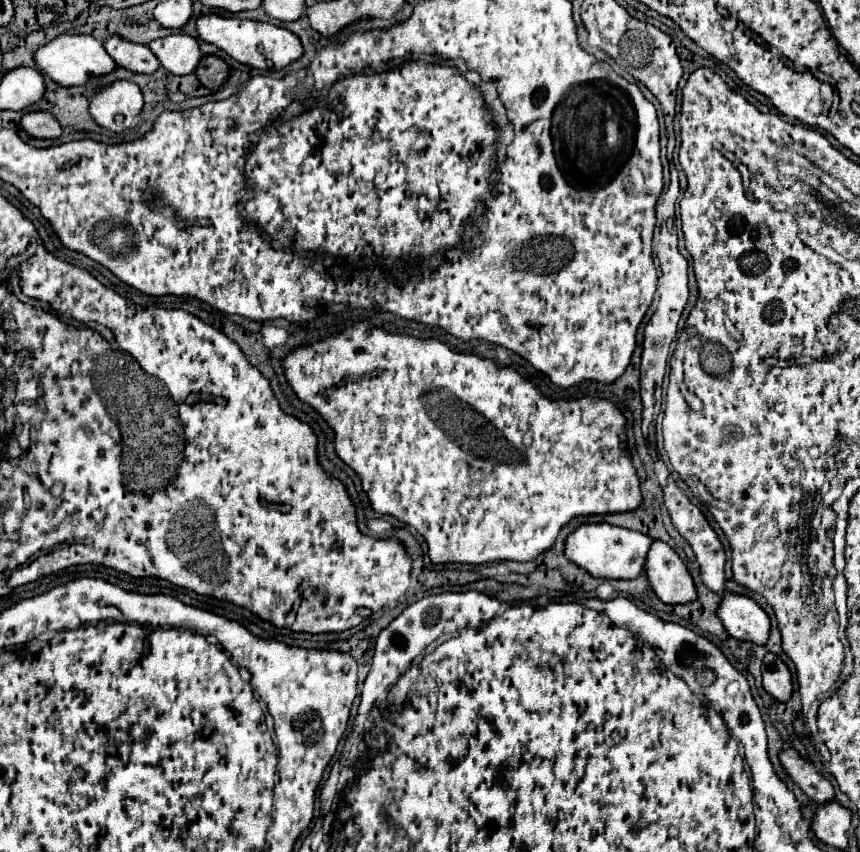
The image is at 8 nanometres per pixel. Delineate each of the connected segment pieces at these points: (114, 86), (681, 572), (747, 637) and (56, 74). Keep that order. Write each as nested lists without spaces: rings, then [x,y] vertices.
[[[113,81],[103,85],[89,99],[89,113],[95,123],[115,133],[131,127],[131,121],[141,107],[141,89],[131,81]]]
[[[651,541],[645,557],[645,577],[663,603],[689,603],[697,597],[687,567],[663,541]]]
[[[727,593],[717,607],[717,617],[721,619],[729,637],[757,645],[767,643],[769,617],[753,599]]]
[[[61,33],[53,41],[37,47],[37,51],[33,53],[33,61],[39,73],[51,77],[55,83],[65,85],[65,87],[83,85],[91,75],[105,75],[115,69],[115,63],[103,49],[101,41],[97,41],[91,35],[69,35],[69,33],[63,35]]]

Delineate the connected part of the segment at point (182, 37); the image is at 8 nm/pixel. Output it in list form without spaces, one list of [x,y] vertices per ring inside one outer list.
[[[173,33],[167,37],[159,37],[149,43],[149,49],[159,59],[161,67],[165,67],[173,75],[189,75],[195,71],[203,53],[195,37],[185,33]]]

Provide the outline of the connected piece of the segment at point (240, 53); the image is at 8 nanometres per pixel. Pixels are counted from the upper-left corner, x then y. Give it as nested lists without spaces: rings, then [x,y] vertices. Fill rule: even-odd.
[[[215,13],[201,15],[195,21],[195,29],[199,37],[219,49],[223,49],[229,57],[233,57],[239,63],[249,63],[255,69],[281,69],[289,65],[291,61],[299,59],[303,53],[303,45],[297,35],[293,35],[289,29],[277,27],[273,23],[261,23],[261,21],[243,21],[233,17],[221,17]]]

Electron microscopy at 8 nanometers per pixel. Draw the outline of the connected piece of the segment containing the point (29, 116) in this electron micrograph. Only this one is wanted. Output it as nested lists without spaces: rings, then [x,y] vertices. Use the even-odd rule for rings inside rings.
[[[29,111],[21,117],[21,127],[27,135],[39,137],[39,139],[55,139],[59,137],[61,125],[49,111]]]

